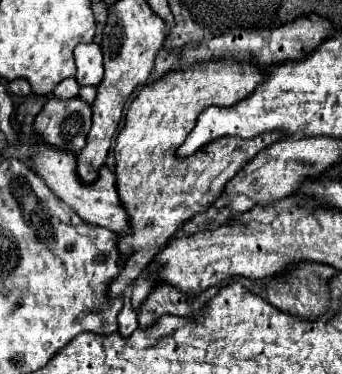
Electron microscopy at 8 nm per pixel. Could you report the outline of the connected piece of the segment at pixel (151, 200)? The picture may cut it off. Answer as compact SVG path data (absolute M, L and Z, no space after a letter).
M228 60L196 62L196 66L166 72L164 76L160 76L152 84L146 84L140 90L140 94L132 100L130 110L126 114L126 124L116 138L114 154L116 154L118 196L122 200L122 206L130 214L130 226L134 228L134 234L126 234L120 238L118 248L120 248L120 254L126 254L128 250L134 250L134 254L122 262L120 276L110 284L112 296L124 294L132 286L136 276L152 262L152 258L162 250L162 246L166 246L166 242L176 234L176 230L180 230L180 226L184 222L188 222L192 216L196 216L200 210L208 210L208 206L212 206L212 202L220 196L224 184L230 178L234 178L234 174L238 174L240 168L250 158L254 158L262 148L266 148L266 146L274 144L276 140L282 140L288 136L288 134L276 134L276 130L274 130L268 134L260 134L252 140L220 138L216 142L210 142L208 146L204 146L202 150L198 150L196 154L192 154L188 158L176 156L176 150L182 146L182 142L186 140L186 136L194 128L198 114L206 106L234 106L244 96L248 98L260 82L262 82L262 66L244 66L244 62L228 62Z

